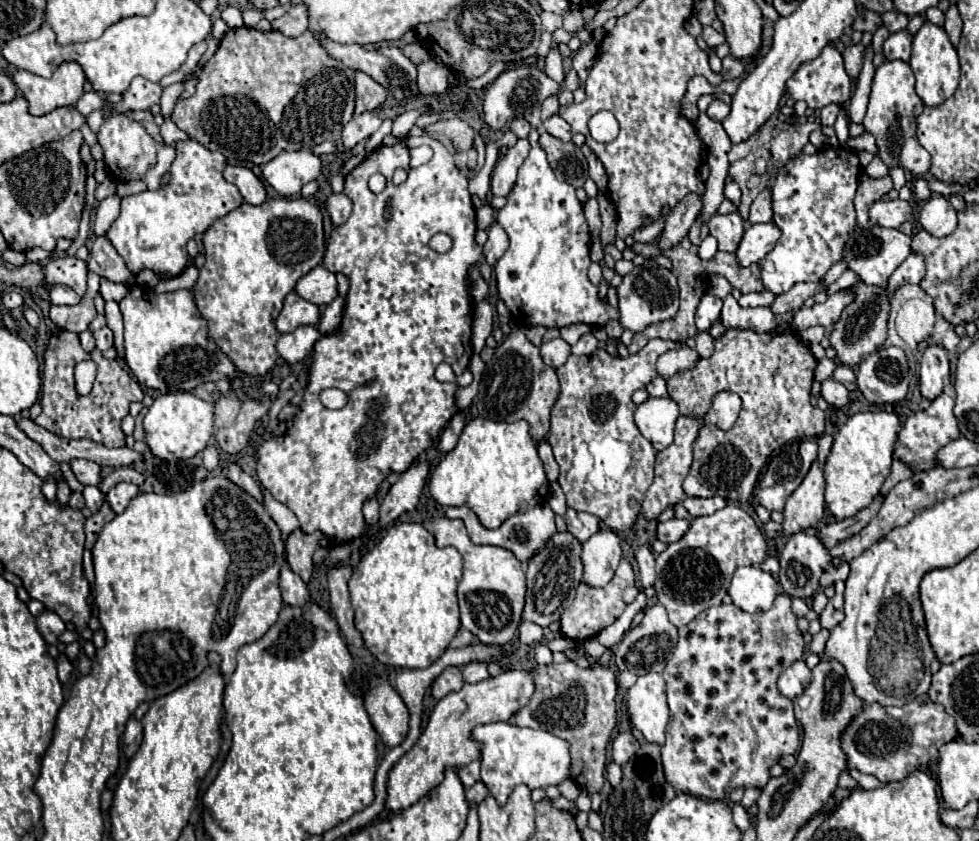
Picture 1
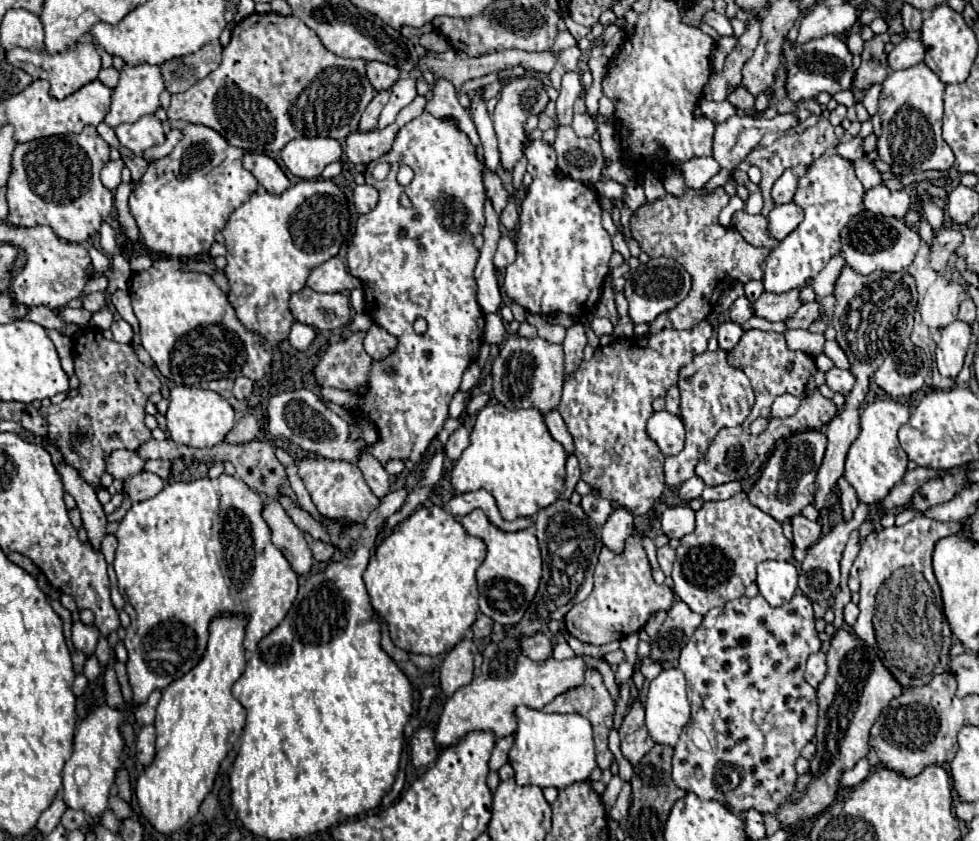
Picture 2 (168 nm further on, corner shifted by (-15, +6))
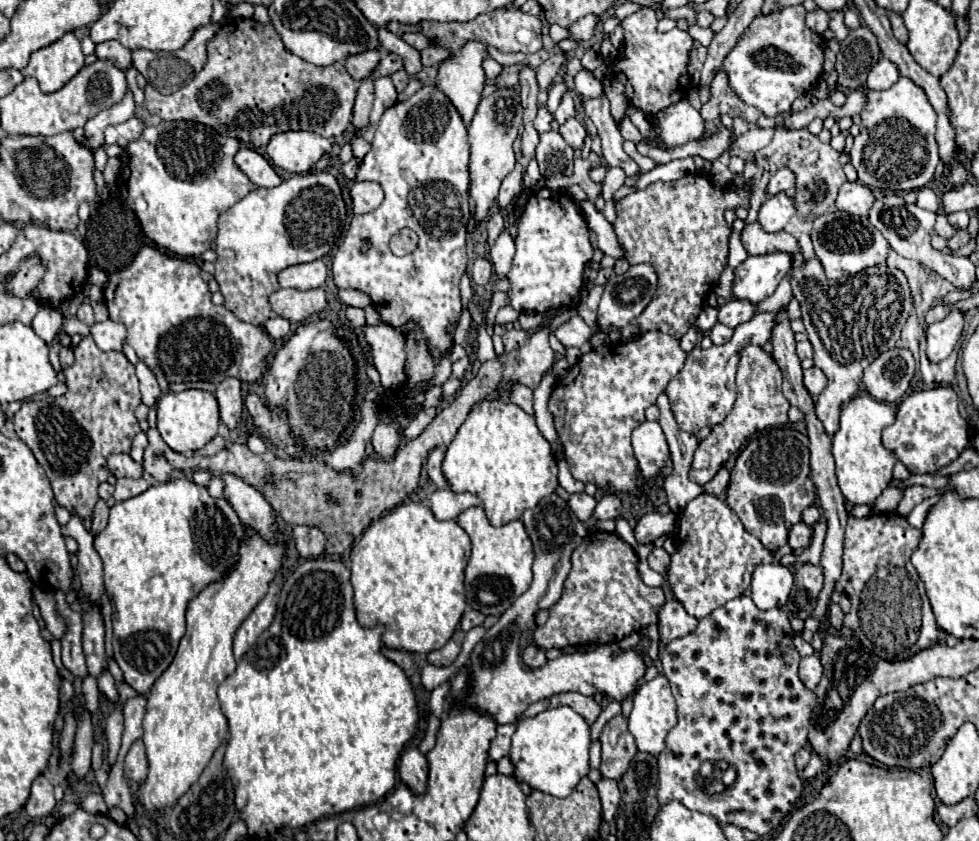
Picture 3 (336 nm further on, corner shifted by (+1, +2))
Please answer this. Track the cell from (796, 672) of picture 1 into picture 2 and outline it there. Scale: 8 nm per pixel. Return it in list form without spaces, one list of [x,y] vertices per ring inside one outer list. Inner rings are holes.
[[[816,652],[816,654],[812,654],[808,658],[804,680],[816,688],[824,680],[824,676],[826,676],[826,654],[824,652]]]

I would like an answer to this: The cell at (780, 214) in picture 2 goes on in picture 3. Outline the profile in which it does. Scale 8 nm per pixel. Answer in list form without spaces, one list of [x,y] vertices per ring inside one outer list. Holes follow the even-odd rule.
[[[778,192],[762,204],[758,222],[766,232],[780,232],[792,216],[796,216],[796,198],[786,192]]]

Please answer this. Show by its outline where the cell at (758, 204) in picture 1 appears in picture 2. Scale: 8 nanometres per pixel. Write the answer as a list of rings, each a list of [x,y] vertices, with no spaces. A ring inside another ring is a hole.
[[[786,170],[786,172],[776,180],[776,184],[774,184],[774,188],[772,188],[772,200],[774,200],[774,204],[778,206],[778,204],[788,204],[788,202],[792,202],[792,196],[794,196],[794,192],[796,192],[796,186],[798,186],[798,178],[796,178],[790,170]]]

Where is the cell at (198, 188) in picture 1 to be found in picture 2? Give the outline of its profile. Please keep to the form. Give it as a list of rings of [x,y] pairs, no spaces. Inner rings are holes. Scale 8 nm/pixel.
[[[186,124],[182,128],[184,138],[176,148],[162,160],[148,166],[142,176],[142,186],[138,186],[130,196],[130,212],[140,228],[140,238],[148,250],[170,256],[170,258],[194,258],[200,252],[208,252],[214,242],[214,234],[220,232],[228,216],[240,208],[258,188],[256,178],[242,168],[242,150],[230,146],[218,132],[202,124]]]

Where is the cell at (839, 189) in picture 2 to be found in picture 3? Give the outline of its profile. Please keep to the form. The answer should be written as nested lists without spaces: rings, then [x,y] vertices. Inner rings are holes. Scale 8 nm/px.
[[[786,252],[748,256],[742,264],[734,268],[734,298],[748,300],[752,304],[762,302],[776,290],[780,280],[788,274],[790,264],[792,256]]]

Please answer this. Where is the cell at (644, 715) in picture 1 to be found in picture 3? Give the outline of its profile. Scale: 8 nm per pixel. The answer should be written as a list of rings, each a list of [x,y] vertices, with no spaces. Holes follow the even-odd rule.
[[[658,674],[654,680],[642,684],[638,692],[634,694],[634,708],[628,718],[628,730],[636,740],[636,748],[640,752],[648,752],[652,756],[658,756],[666,748],[666,734],[676,726],[676,702],[670,692],[670,684],[664,674]]]

